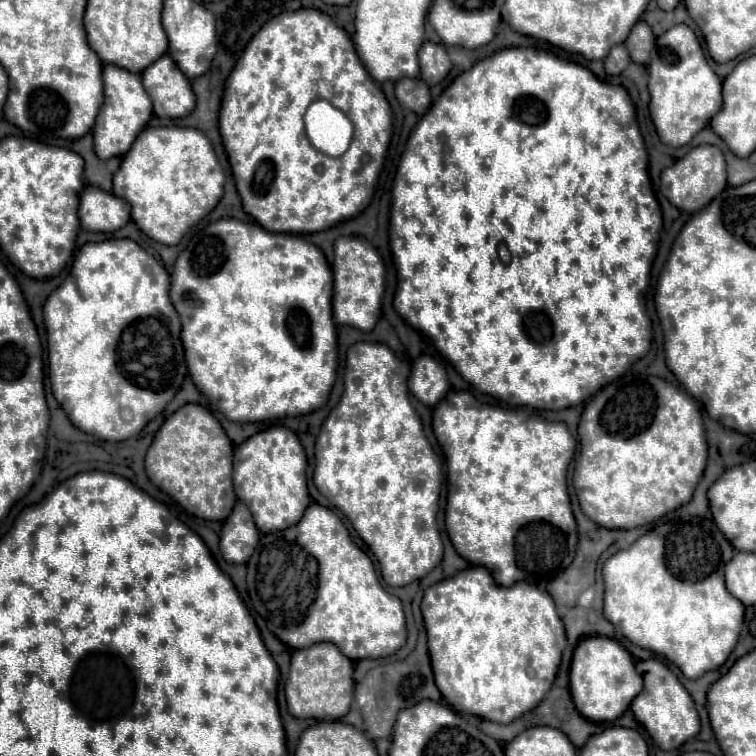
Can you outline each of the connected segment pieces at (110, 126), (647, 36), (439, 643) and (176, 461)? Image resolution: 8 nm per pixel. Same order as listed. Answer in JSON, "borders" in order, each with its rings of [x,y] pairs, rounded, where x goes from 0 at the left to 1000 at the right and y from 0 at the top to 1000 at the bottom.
{"borders":[[[[152,86],[136,89],[136,118],[138,132],[123,168],[123,189],[126,189],[126,202],[134,210],[147,210],[147,208],[160,208],[171,200],[173,189],[179,187],[184,173],[194,165],[202,147],[200,147],[200,131],[194,131],[184,99],[163,89]]],[[[845,28],[835,38],[835,44],[827,54],[827,62],[829,62],[829,67],[840,83],[856,86],[858,83],[858,67],[864,62],[864,57],[866,57],[866,46],[864,46],[861,36],[853,28]]],[[[620,750],[581,769],[581,790],[578,771],[567,776],[557,795],[557,811],[567,843],[575,903],[589,930],[602,940],[634,946],[655,956],[676,956],[710,935],[729,911],[749,854],[749,839],[734,808],[734,798],[724,782],[716,782],[694,769],[663,776],[649,766],[649,758],[642,750]]],[[[245,533],[218,554],[192,602],[192,623],[210,647],[258,684],[295,689],[308,673],[308,586],[292,560],[261,533]]]]}

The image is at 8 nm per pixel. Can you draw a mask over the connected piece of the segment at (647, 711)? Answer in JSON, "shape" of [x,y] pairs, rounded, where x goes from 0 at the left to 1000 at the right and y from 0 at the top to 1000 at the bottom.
{"shape":[[[856,872],[843,874],[843,888],[851,896],[851,914],[837,925],[835,940],[840,943],[843,954],[851,956],[866,985],[872,985],[880,993],[898,991],[911,975],[925,970],[925,946],[919,938],[919,930],[909,911],[898,903],[893,890],[872,872]]]}

